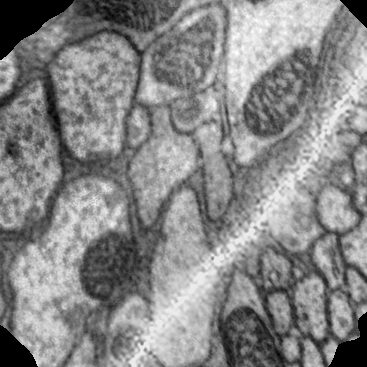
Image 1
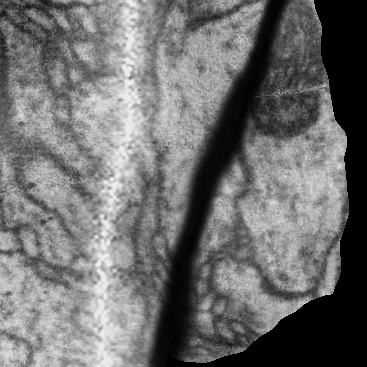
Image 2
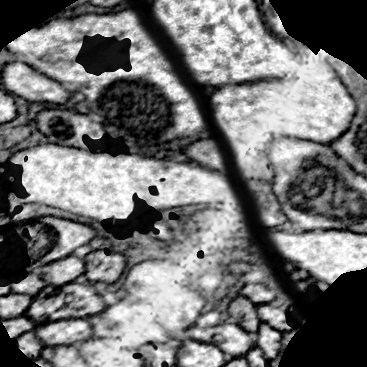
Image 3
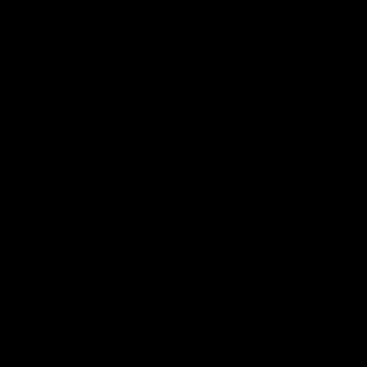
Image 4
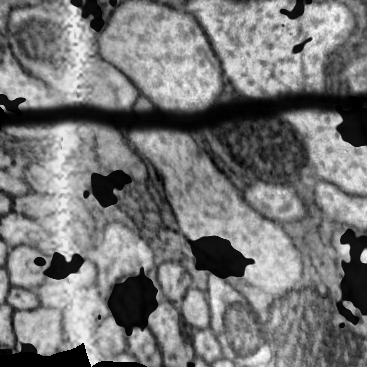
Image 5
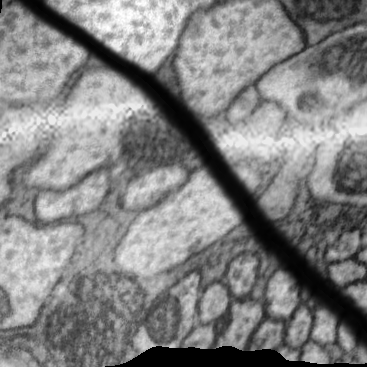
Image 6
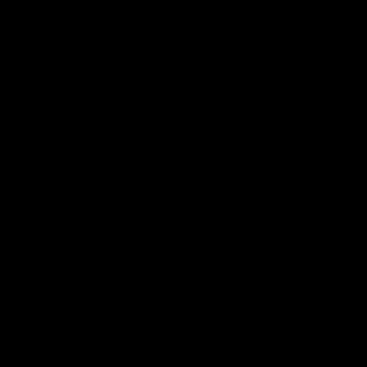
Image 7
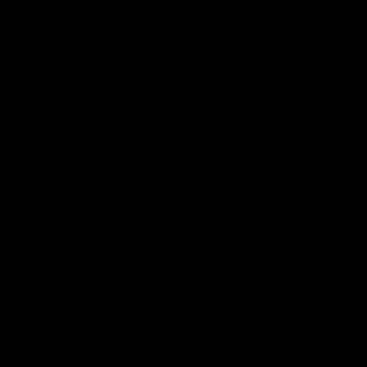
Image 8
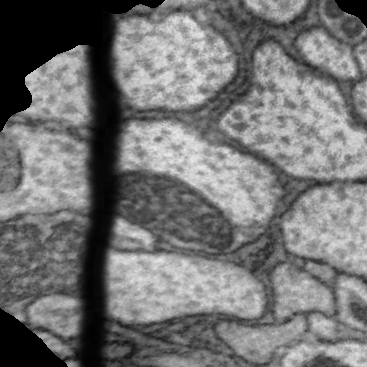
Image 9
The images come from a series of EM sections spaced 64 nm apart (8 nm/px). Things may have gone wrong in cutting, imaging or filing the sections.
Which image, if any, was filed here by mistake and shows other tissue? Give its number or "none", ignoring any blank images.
2

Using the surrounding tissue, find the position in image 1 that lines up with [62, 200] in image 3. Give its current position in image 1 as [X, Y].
[211, 306]

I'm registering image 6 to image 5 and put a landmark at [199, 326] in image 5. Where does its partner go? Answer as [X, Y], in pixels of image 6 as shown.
[203, 320]

